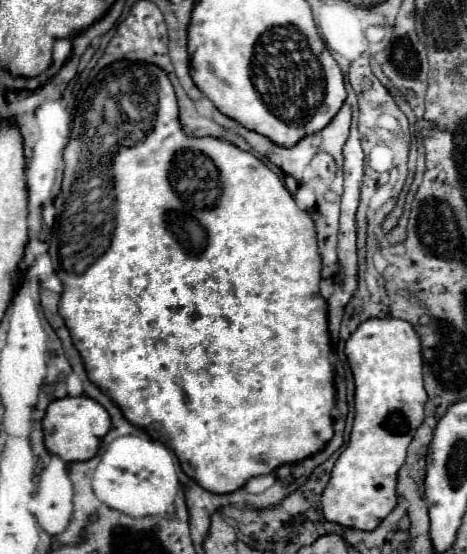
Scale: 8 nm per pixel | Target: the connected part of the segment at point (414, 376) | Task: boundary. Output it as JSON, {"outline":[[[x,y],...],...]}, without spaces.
{"outline":[[[368,319],[346,341],[346,357],[356,383],[356,415],[350,443],[338,457],[322,495],[322,509],[330,523],[374,531],[398,505],[398,471],[416,429],[424,421],[428,395],[422,381],[422,343],[408,321]]]}

